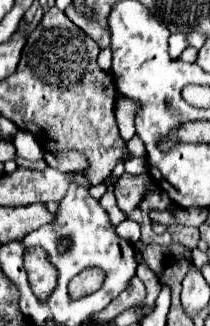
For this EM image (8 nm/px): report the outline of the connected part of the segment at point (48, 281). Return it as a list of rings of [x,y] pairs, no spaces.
[[[39,247],[27,249],[24,255],[24,268],[35,296],[45,300],[57,284],[57,272],[48,261],[46,252]]]

